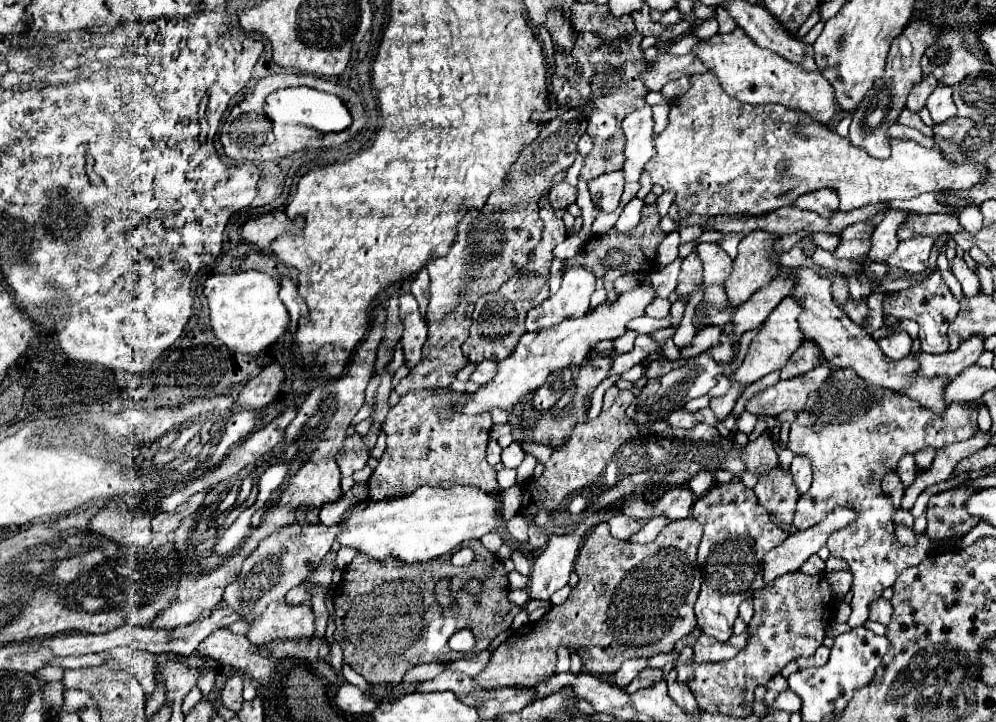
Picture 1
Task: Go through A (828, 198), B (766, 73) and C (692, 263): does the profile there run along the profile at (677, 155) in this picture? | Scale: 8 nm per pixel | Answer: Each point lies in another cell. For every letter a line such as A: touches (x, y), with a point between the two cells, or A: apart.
A: touches (818, 190)
B: touches (766, 104)
C: apart

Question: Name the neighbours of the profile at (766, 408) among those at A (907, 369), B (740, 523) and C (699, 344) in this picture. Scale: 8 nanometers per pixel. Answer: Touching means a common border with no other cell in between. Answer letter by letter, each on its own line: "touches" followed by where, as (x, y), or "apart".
A: touches (828, 363)
B: apart
C: apart

